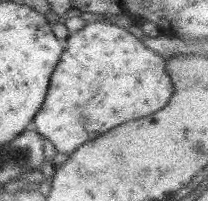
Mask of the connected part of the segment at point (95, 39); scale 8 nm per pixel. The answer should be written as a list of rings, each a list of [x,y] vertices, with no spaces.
[[[91,21],[78,31],[69,33],[66,40],[66,50],[60,56],[60,62],[50,78],[50,88],[46,102],[38,116],[34,116],[36,132],[48,139],[57,152],[69,155],[80,144],[100,136],[110,128],[124,124],[128,120],[136,120],[148,116],[160,108],[164,108],[172,96],[172,82],[166,74],[166,58],[160,53],[146,47],[142,39],[110,22]]]

